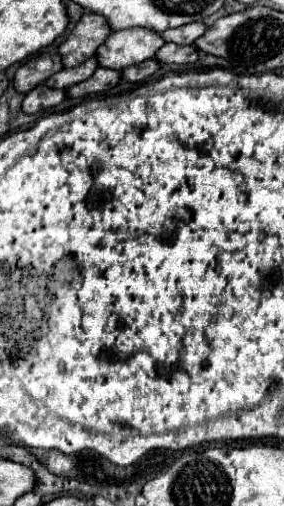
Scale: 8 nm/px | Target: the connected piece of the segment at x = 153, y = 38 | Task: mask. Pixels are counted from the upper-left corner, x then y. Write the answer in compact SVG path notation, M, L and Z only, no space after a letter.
M146 29L114 31L96 49L98 67L122 71L130 65L138 65L146 59L152 59L162 45L164 41L160 39L160 35L150 33Z

